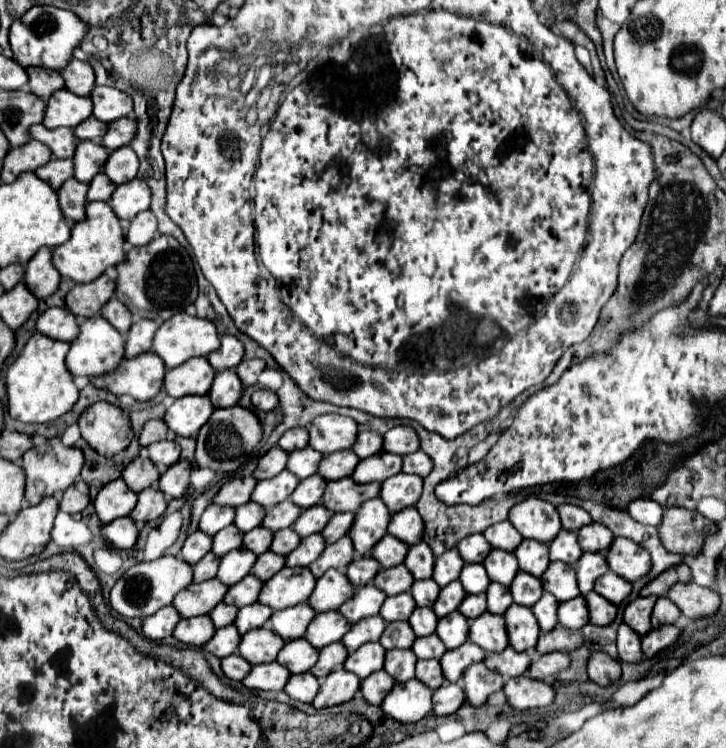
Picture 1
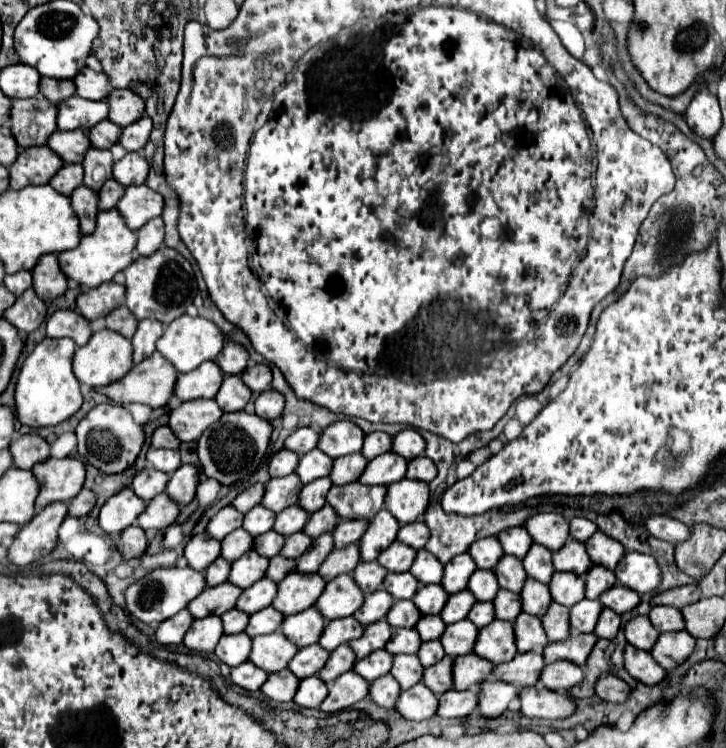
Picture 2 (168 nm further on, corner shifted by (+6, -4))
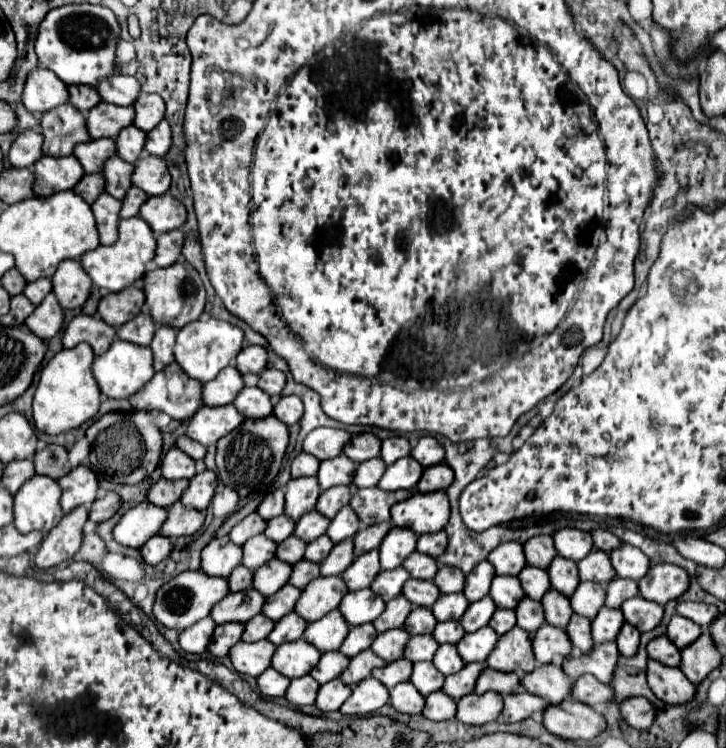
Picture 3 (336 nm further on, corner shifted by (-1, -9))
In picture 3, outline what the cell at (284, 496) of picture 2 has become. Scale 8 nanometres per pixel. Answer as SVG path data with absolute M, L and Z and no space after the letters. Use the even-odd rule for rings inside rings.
M316 476L310 478L292 478L286 488L286 510L284 514L292 520L298 520L302 514L316 510L316 500L320 496L320 486Z

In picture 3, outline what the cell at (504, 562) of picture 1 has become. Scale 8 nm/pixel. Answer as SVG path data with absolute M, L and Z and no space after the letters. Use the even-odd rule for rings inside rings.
M526 566L518 578L522 582L526 596L532 600L542 600L542 594L546 594L546 590L552 588L550 576L546 574L546 570L536 568L536 566Z

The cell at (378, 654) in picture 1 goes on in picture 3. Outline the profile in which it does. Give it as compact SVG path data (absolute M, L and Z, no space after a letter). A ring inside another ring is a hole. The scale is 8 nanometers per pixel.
M400 658L400 660L394 660L390 664L386 664L384 668L376 668L372 672L374 678L378 678L386 688L394 688L396 684L400 682L406 682L410 680L410 674L412 674L412 662L408 662L406 658Z

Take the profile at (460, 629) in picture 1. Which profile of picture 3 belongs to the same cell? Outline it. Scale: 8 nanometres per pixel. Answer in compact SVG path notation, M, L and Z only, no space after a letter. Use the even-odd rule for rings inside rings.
M490 626L466 634L462 638L462 642L456 644L458 654L462 656L464 662L486 662L486 658L490 656L490 652L494 650L496 642L498 642L498 634L494 634L494 630Z

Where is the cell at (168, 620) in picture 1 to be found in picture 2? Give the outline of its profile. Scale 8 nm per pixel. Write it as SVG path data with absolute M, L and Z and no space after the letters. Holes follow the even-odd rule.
M187 609L179 611L175 617L169 617L167 621L161 621L155 629L155 639L161 645L177 645L183 641L189 625L193 623L193 617Z

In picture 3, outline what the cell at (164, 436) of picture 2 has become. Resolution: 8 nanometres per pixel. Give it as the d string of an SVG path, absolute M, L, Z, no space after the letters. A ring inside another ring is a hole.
M180 436L178 442L176 442L176 448L184 450L188 456L192 456L194 460L204 460L206 456L206 446L202 446L200 442L194 442L192 438L186 438L186 436Z

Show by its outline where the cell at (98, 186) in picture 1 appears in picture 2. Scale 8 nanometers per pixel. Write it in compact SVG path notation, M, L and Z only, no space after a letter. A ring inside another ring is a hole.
M109 179L107 183L103 183L103 187L99 189L99 209L113 209L117 205L117 201L123 197L125 187L119 185L115 179Z

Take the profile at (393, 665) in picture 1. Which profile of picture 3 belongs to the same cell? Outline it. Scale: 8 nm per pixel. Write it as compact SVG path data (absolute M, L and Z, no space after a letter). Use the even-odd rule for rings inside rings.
M414 662L414 672L410 682L418 688L420 694L432 694L442 690L444 674L432 662Z

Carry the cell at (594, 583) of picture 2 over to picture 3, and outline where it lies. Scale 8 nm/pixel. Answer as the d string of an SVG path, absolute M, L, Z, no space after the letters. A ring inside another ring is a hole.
M614 578L606 588L606 606L608 608L620 608L624 600L638 596L638 582L626 580L626 578Z

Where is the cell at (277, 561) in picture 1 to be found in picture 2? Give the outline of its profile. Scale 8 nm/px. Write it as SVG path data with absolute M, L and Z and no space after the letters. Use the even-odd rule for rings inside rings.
M275 555L273 559L269 559L269 567L265 577L269 577L271 581L281 581L287 573L291 573L295 569L295 561L293 559L285 559L281 555Z

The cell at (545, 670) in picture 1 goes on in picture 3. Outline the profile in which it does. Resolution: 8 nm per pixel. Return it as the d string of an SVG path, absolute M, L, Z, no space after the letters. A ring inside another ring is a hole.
M584 674L584 676L580 676L574 682L572 696L578 702L584 702L588 706L598 706L598 704L614 702L614 690L608 684L598 682L592 674Z

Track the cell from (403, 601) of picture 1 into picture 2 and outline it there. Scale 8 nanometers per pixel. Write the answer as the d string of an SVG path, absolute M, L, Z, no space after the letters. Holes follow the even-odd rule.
M403 599L403 601L395 601L393 603L393 607L389 609L385 619L387 619L387 623L391 627L413 627L419 617L421 617L421 613L415 607L415 603Z

